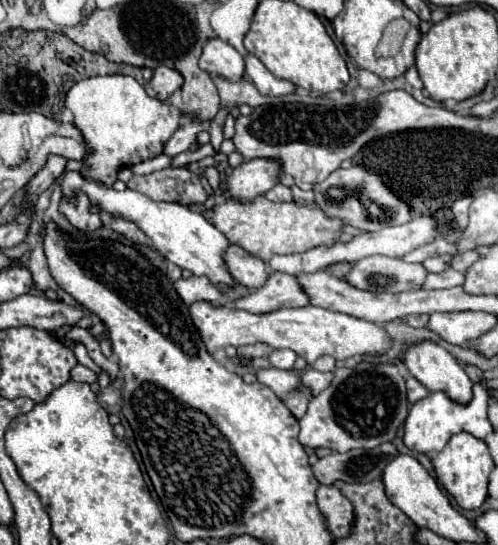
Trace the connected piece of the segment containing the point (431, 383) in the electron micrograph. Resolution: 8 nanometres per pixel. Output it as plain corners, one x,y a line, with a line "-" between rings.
430,341
412,345
404,355
404,365
428,391
442,391
460,405
470,403
472,381
440,345

